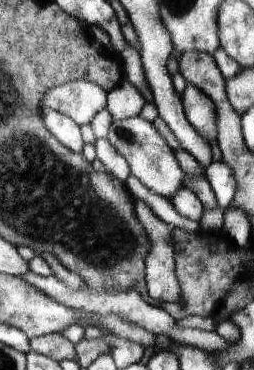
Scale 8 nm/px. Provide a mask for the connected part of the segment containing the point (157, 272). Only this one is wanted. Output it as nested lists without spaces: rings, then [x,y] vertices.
[[[136,199],[134,206],[151,242],[145,260],[149,296],[154,302],[176,302],[180,296],[180,283],[175,273],[172,227],[160,220],[141,200]]]

